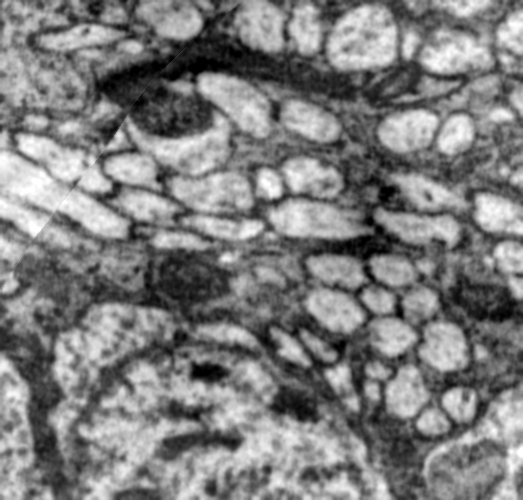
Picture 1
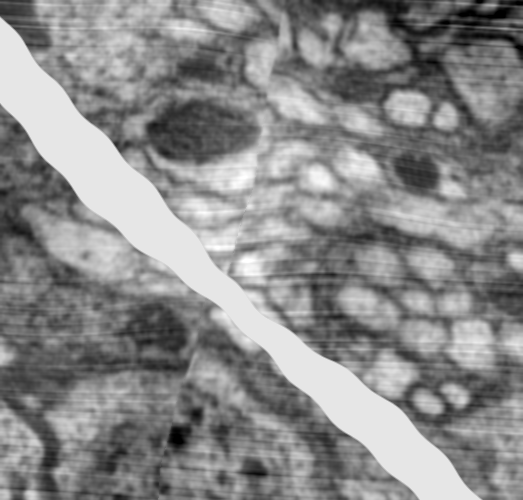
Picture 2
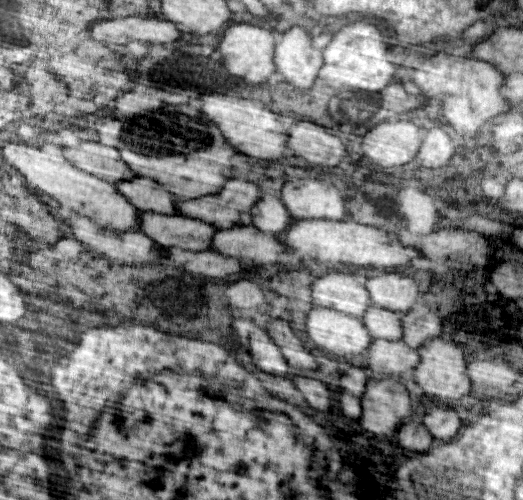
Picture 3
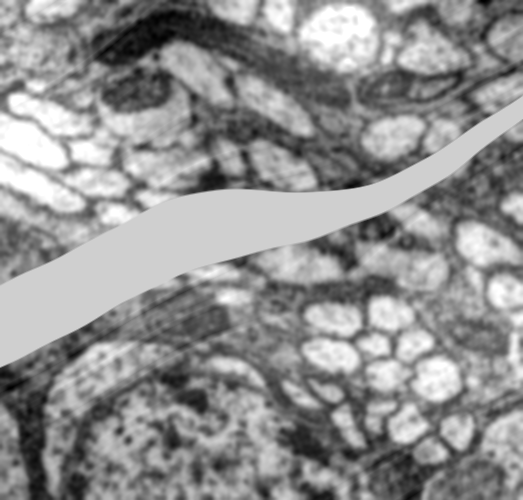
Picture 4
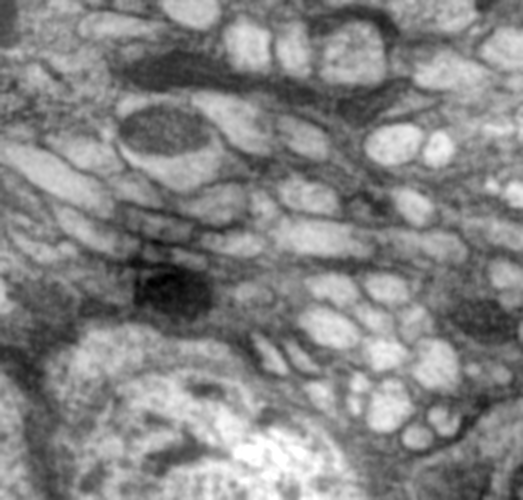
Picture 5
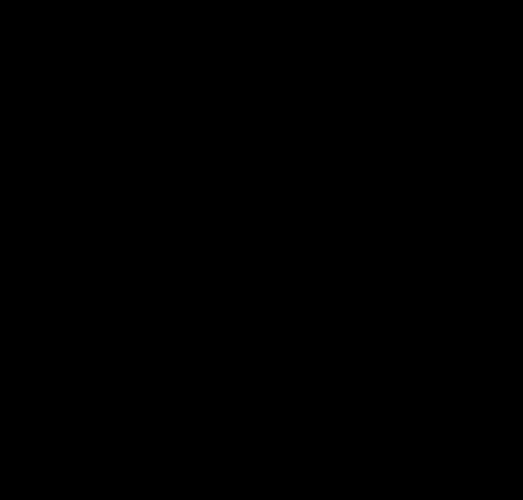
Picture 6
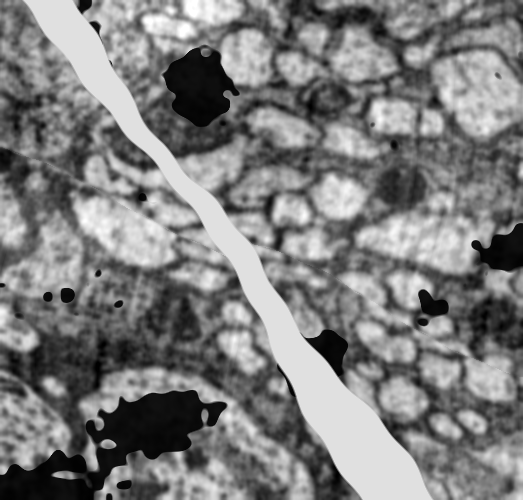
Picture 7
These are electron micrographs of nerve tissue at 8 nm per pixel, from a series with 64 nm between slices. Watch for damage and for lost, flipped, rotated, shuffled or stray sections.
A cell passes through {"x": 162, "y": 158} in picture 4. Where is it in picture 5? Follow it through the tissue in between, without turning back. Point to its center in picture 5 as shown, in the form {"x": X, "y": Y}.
{"x": 221, "y": 206}

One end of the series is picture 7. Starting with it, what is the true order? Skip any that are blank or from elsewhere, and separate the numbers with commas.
7, 2, 3, 5, 1, 4

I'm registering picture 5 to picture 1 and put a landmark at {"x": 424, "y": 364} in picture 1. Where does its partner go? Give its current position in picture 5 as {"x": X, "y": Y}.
{"x": 411, "y": 377}

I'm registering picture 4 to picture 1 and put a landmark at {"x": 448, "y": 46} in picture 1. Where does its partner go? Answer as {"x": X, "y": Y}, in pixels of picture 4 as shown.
{"x": 432, "y": 52}

